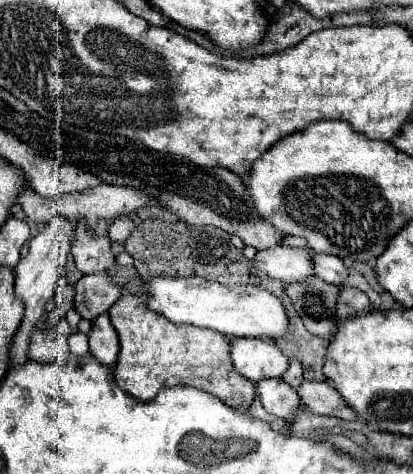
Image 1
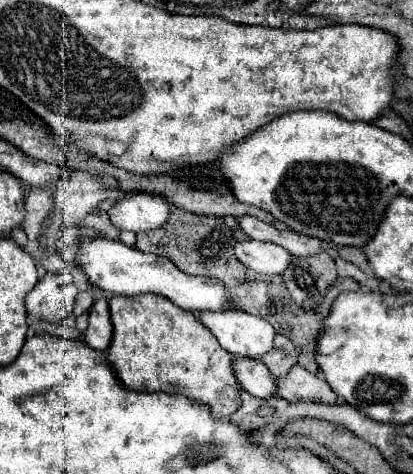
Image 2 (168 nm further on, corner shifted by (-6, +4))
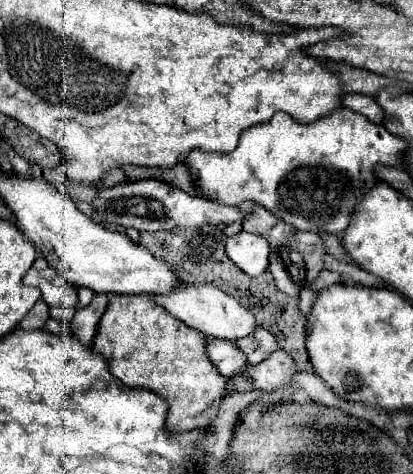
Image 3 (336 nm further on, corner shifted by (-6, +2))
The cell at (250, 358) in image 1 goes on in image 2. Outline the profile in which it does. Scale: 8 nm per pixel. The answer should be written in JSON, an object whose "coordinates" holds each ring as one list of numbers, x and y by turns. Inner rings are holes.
{"coordinates":[[240,308,202,310,198,320,218,338,220,346,236,358,260,358,274,344,274,328,260,316]]}

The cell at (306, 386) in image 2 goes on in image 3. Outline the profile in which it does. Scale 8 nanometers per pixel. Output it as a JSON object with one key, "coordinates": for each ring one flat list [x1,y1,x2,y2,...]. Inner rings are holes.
{"coordinates":[[284,350,274,352,272,356,268,356,262,364,252,366,252,376,244,378,240,376,240,380,228,380,228,390,264,390,264,392,274,392,276,388,284,388,286,384,290,384,294,380,294,376,298,374,298,366,292,360,292,356]]}

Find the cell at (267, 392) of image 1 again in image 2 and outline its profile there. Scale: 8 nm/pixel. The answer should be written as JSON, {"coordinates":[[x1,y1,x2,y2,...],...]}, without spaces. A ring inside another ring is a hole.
{"coordinates":[[234,358,234,376,238,384,258,398,270,398,276,392,276,378,268,372,262,360]]}

